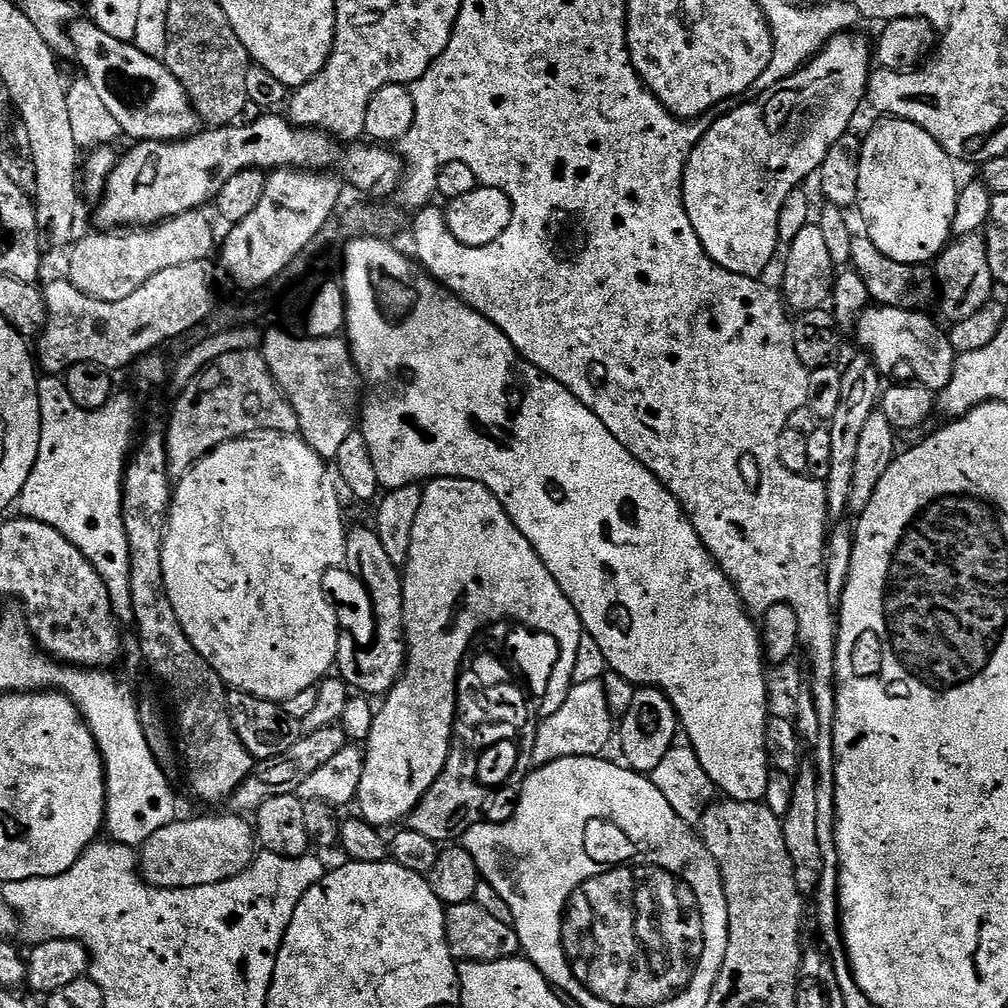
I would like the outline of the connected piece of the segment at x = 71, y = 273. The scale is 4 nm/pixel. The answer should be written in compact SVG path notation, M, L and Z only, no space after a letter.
M204 210L183 212L143 230L96 230L93 236L77 239L68 256L67 279L90 298L122 302L122 298L134 294L134 290L154 278L154 274L170 270L170 266L208 260L211 252L213 255L217 251L218 232L216 236L206 213Z

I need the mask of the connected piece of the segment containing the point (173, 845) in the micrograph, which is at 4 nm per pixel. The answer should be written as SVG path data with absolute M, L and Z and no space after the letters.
M227 814L228 816L196 816L193 820L184 821L177 818L172 824L162 827L150 836L139 849L138 867L141 876L156 888L193 888L226 882L230 878L240 876L248 868L258 853L258 841L251 823L248 824L243 815Z

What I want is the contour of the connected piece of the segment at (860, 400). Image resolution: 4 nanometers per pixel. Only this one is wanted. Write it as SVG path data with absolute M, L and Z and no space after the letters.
M859 354L842 372L842 402L838 402L838 410L834 410L834 418L830 421L830 474L828 486L828 514L832 518L840 518L849 511L850 492L854 482L854 458L858 454L858 438L866 427L866 418L877 409L882 399L882 373L867 355Z

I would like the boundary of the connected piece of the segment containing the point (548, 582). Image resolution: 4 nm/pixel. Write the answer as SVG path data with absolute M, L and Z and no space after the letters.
M442 476L439 480L429 480L423 485L424 493L422 494L422 506L418 506L418 518L414 518L414 534L410 534L410 554L408 561L402 565L402 579L404 581L404 641L408 644L408 659L404 661L404 672L400 675L400 681L388 691L387 696L383 697L381 706L379 705L376 717L374 718L374 726L370 726L370 734L366 741L364 753L364 769L362 770L362 782L358 786L358 794L355 803L360 804L359 815L368 824L374 825L378 830L385 830L391 824L396 824L407 818L411 812L418 806L420 799L430 790L430 786L434 785L435 780L442 774L443 768L446 766L448 754L452 749L452 739L454 729L457 727L458 718L456 718L456 708L452 703L456 700L456 679L460 676L460 663L464 660L464 655L468 652L468 647L472 644L472 639L483 630L487 624L496 624L499 620L517 620L517 625L532 629L538 632L545 632L558 642L558 662L554 666L553 677L550 678L549 690L539 701L541 717L554 714L554 710L562 707L562 702L566 702L566 694L570 694L576 676L576 663L580 660L580 643L585 643L586 633L582 622L578 618L578 610L574 610L574 606L570 606L570 598L566 598L566 594L562 594L562 586L558 586L558 582L554 578L554 574L550 574L550 570L546 570L546 566L542 562L542 558L538 558L538 554L534 550L534 546L530 546L530 542L526 542L526 538L522 538L522 534L518 530L518 526L514 526L514 522L510 522L510 518L506 514L506 510L502 506L502 502L498 502L498 498L494 498L494 494L490 494L490 490L486 490L484 484L479 484L473 480L459 480L459 478L450 478Z

